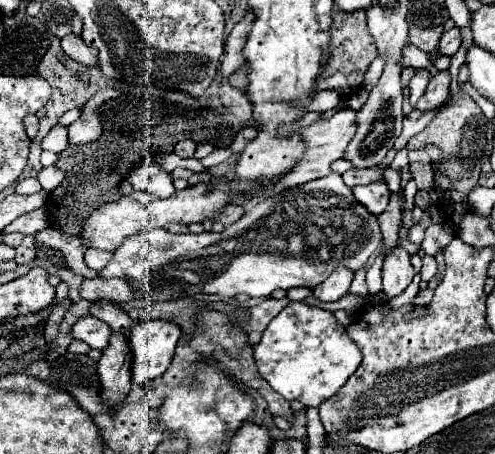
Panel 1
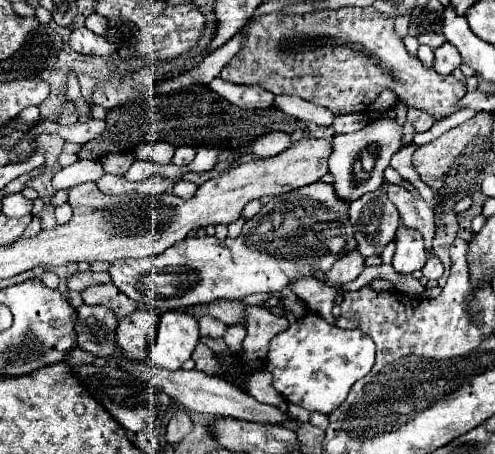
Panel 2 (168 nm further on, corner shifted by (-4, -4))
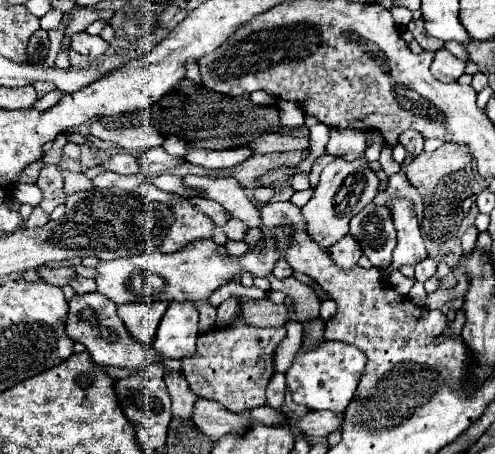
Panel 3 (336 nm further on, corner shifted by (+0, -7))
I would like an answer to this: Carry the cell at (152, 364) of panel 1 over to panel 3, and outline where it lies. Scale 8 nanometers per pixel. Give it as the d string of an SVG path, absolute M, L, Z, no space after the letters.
M171 302L165 316L161 318L159 332L155 338L157 354L171 358L185 358L195 352L199 336L197 328L199 312L191 302Z

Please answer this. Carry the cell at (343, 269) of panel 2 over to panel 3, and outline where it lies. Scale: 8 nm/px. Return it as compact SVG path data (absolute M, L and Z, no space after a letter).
M345 236L331 246L329 256L339 268L351 268L357 264L357 260L363 256L363 252L361 252L359 242L353 236Z

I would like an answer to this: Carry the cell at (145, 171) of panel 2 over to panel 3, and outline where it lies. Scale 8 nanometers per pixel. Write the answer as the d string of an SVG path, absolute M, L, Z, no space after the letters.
M117 152L117 154L111 154L109 158L105 158L101 162L101 166L95 166L97 168L97 174L101 170L109 170L109 172L117 172L117 174L137 174L139 170L139 164L137 160L131 156L131 154L123 154L123 152Z

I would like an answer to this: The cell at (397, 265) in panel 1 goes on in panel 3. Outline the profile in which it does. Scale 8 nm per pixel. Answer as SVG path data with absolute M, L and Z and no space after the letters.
M395 198L385 204L391 212L395 230L397 230L397 248L393 252L393 264L390 269L399 270L401 266L415 266L427 258L427 250L419 232L415 206L409 198Z

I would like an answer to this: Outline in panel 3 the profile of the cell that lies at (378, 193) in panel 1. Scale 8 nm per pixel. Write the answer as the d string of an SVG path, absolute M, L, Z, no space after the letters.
M367 204L353 220L349 234L355 236L363 248L363 254L377 268L389 268L393 262L393 250L397 246L397 232L391 224L391 216L385 206Z

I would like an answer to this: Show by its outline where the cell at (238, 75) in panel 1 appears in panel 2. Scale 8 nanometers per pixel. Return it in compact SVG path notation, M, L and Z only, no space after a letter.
M341 7L295 17L275 11L257 17L245 29L245 39L245 47L221 69L223 81L259 85L275 95L297 95L333 113L363 113L385 87L391 87L399 101L443 119L457 111L457 101L467 93L465 83L453 75L439 75L411 57L393 33L391 17L379 17L371 7Z

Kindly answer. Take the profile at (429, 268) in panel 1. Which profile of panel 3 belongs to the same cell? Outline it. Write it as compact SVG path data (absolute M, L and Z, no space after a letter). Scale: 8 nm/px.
M425 258L423 262L419 262L415 266L415 280L417 282L425 282L435 274L435 270L437 270L437 262L431 260L431 258Z

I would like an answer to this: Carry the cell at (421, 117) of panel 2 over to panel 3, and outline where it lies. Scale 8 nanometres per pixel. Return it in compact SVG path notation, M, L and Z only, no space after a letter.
M403 132L403 136L399 136L399 144L405 146L407 154L411 154L411 158L417 158L423 152L423 136L419 136L419 132Z

